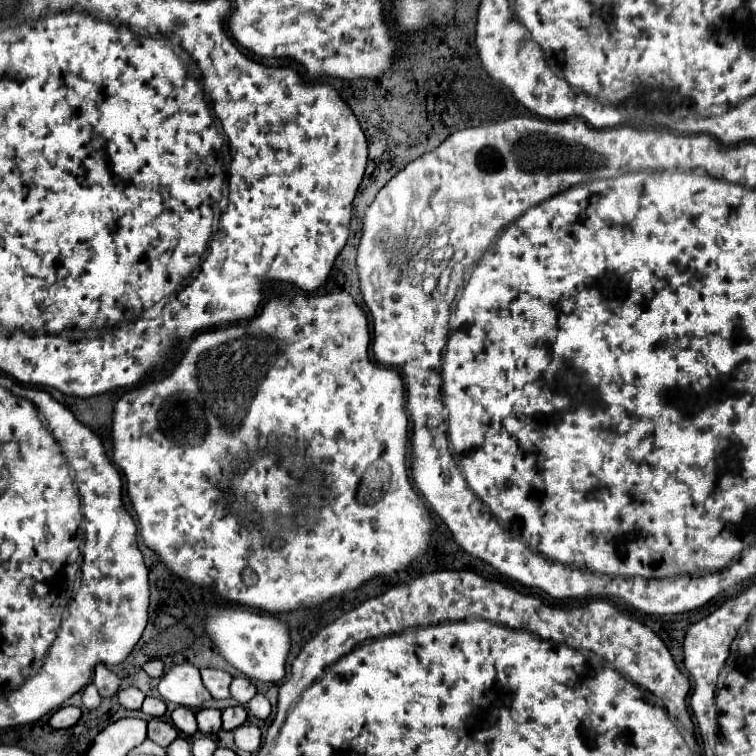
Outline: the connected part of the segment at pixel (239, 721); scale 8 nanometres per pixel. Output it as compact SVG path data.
M234 706L234 708L226 708L222 710L222 728L224 730L236 730L238 726L242 726L246 722L248 714L244 706Z

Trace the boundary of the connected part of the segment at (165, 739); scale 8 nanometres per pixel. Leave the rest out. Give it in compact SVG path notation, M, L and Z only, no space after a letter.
M152 718L148 722L148 738L166 748L178 738L178 730L172 724L168 724L168 722L160 720L160 718Z

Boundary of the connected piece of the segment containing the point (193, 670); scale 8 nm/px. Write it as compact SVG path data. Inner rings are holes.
M188 662L170 668L160 678L158 692L164 702L174 702L186 708L198 708L212 698L206 686L202 684L198 668Z

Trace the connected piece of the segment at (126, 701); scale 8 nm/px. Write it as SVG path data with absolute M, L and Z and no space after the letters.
M126 688L118 692L118 700L126 710L140 710L144 702L144 694L138 688Z

